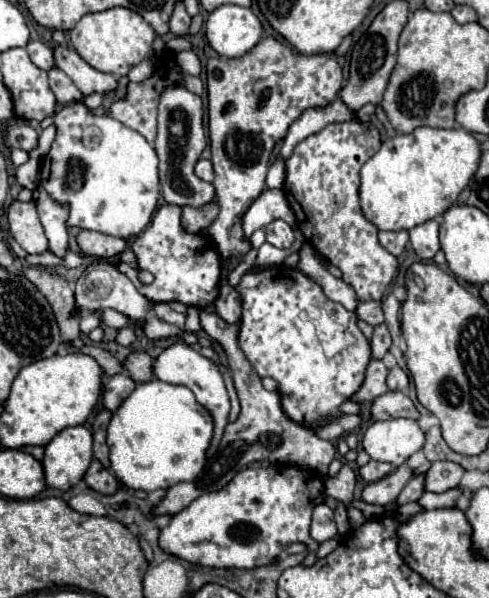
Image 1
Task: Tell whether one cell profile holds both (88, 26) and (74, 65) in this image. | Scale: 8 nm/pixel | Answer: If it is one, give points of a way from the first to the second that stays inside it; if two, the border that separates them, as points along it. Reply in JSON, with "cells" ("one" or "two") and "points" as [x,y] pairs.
{"cells":"two","points":[[69,45],[92,68],[96,68],[100,72],[114,74],[118,78]]}

